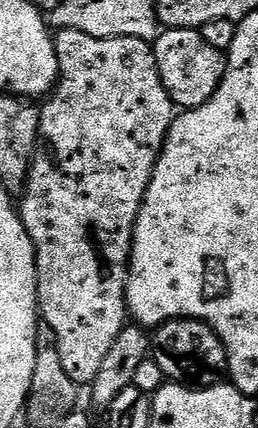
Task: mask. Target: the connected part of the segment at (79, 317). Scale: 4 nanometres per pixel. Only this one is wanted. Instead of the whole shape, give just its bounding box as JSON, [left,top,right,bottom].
[18,28,174,386]

